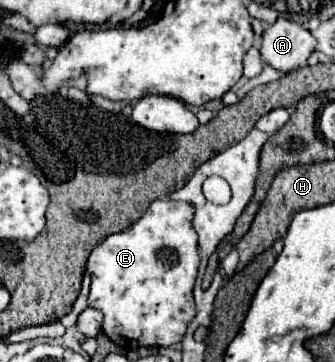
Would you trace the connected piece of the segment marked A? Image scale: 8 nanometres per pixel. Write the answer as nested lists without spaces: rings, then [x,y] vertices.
[[[278,18],[262,34],[262,60],[276,70],[290,72],[306,66],[308,56],[316,48],[312,32],[302,28],[298,22]]]

